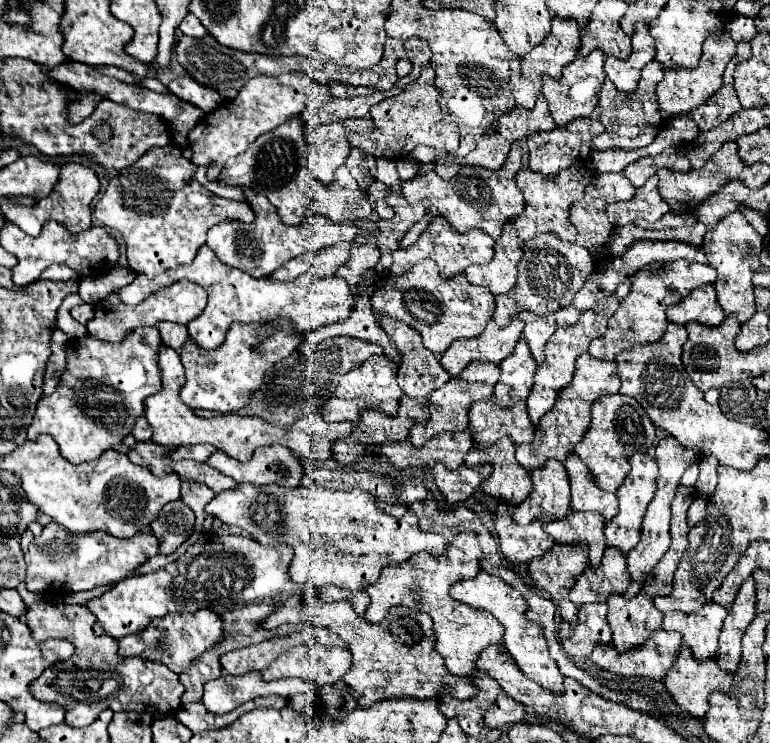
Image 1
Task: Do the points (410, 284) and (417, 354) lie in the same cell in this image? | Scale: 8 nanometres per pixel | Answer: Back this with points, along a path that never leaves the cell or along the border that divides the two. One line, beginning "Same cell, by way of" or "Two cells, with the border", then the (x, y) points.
Two cells, with the border (377, 317), (381, 314), (383, 316), (392, 316), (416, 328), (422, 336), (423, 344), (439, 357)

